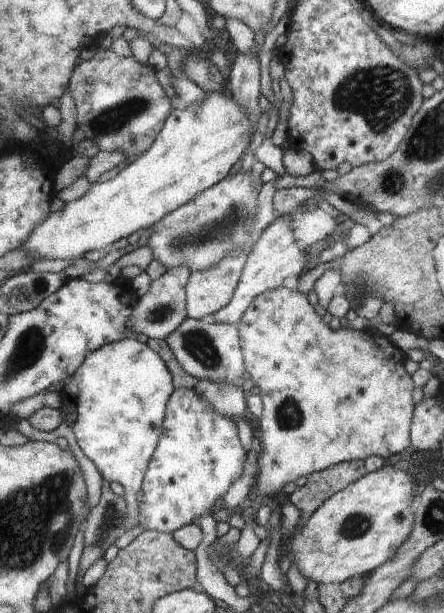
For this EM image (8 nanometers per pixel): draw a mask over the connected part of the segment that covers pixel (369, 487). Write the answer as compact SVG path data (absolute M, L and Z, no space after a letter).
M383 466L352 482L340 493L329 497L305 526L294 529L289 542L283 542L282 554L291 552L292 563L307 580L318 584L349 581L369 575L393 558L399 546L413 530L417 483L410 471Z

